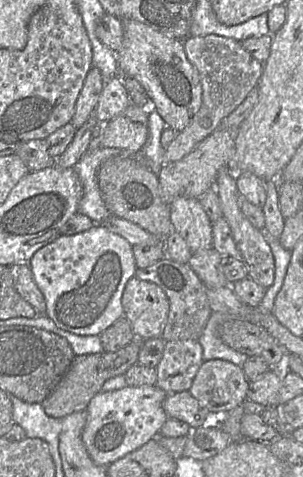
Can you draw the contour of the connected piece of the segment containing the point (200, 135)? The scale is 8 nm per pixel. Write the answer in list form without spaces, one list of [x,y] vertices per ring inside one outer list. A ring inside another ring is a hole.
[[[206,35],[189,37],[182,44],[188,60],[199,73],[202,104],[190,123],[182,131],[176,133],[165,149],[163,165],[181,160],[211,135],[222,120],[232,113],[257,86],[263,71],[263,63],[253,58],[235,39]]]

